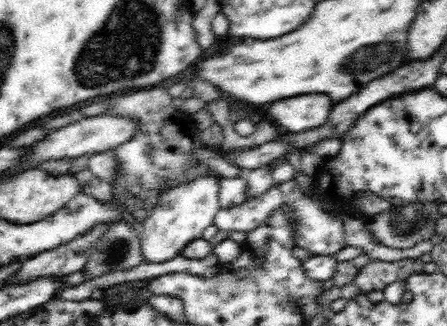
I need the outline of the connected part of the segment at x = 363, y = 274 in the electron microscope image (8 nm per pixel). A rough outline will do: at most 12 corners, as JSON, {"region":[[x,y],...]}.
{"region":[[374,260],[354,283],[362,293],[383,291],[398,280],[405,260]]}

